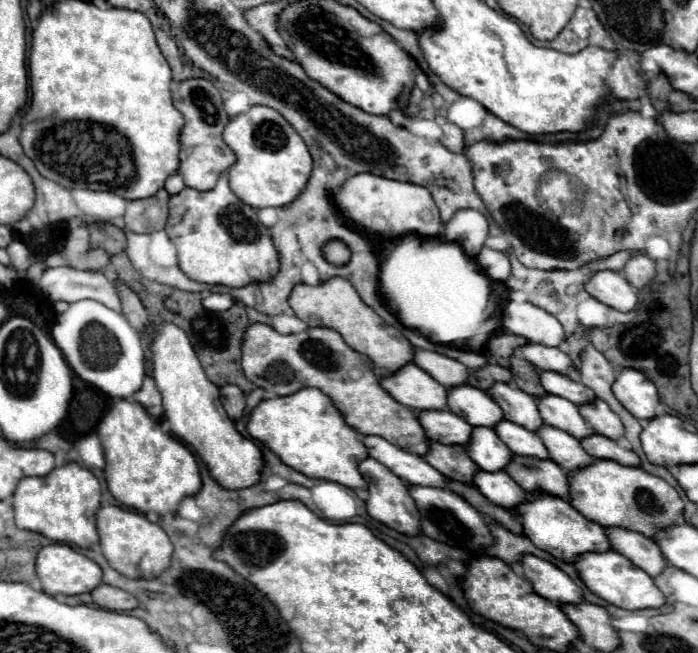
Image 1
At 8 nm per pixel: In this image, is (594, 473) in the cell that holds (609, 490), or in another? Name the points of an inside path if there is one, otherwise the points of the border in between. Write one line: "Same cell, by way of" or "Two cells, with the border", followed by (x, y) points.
Same cell, by way of (603, 481)

